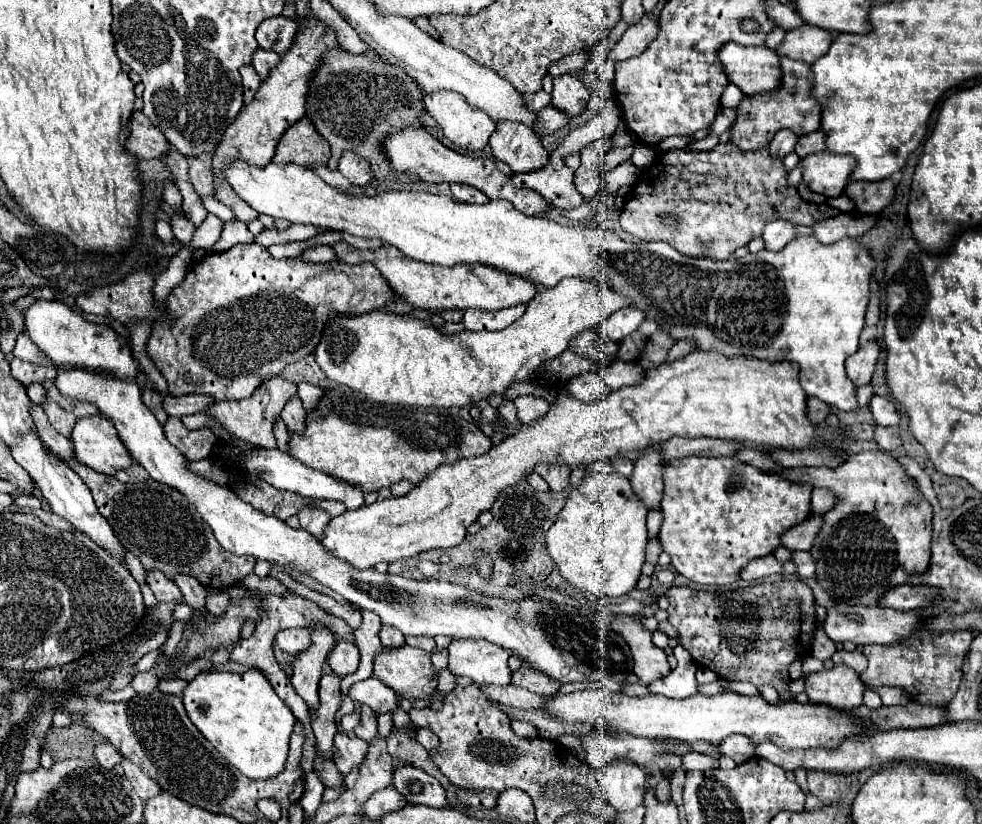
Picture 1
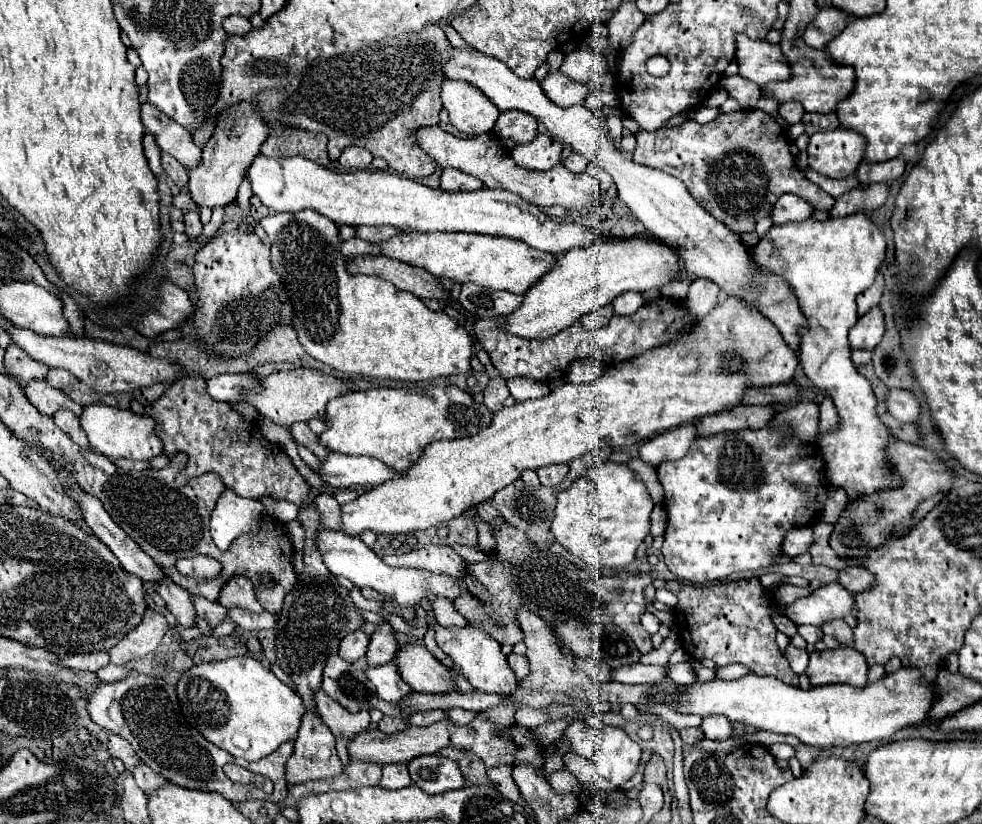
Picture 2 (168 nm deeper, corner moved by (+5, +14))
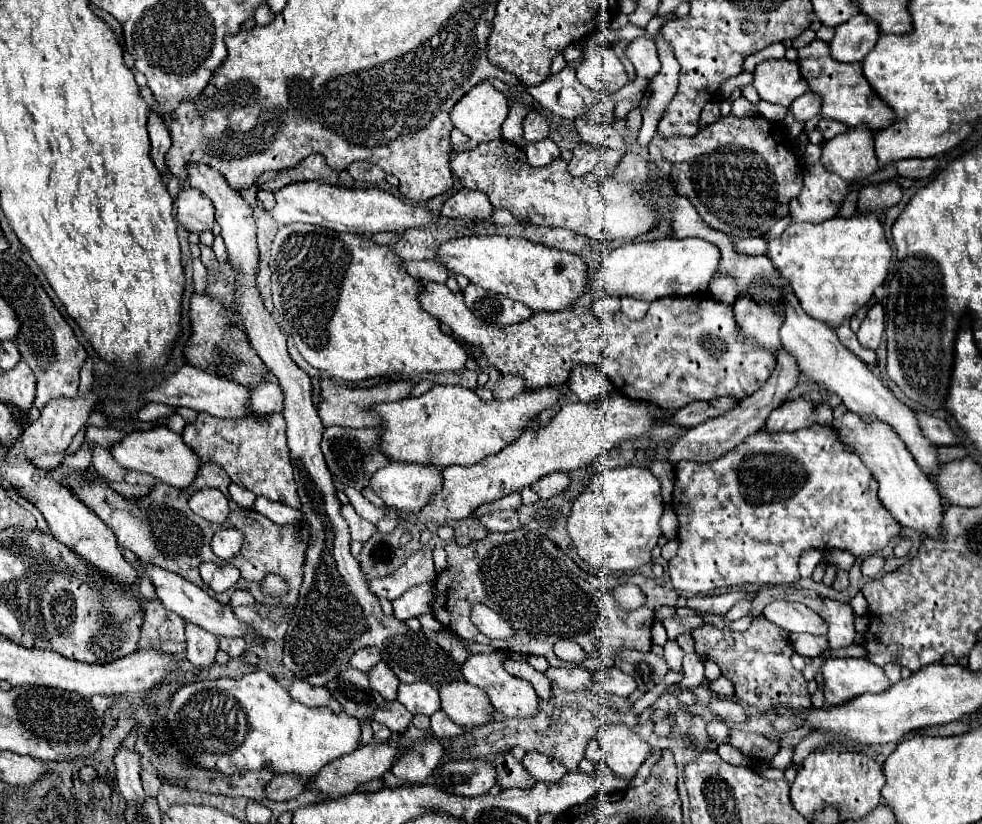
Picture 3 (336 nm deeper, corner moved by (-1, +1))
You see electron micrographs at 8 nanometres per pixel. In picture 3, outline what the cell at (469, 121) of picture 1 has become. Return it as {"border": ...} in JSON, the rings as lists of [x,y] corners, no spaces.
{"border":[[[485,80],[453,106],[451,122],[475,142],[491,142],[501,138],[501,124],[507,112],[509,102],[505,94]]]}

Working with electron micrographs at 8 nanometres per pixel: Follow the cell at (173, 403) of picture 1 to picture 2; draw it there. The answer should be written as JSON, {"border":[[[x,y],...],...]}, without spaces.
{"border":[[[221,373],[213,379],[207,379],[205,391],[215,401],[233,403],[233,401],[237,401],[237,393],[241,393],[241,385],[245,385],[245,381],[249,381],[249,373],[241,373],[241,375]]]}

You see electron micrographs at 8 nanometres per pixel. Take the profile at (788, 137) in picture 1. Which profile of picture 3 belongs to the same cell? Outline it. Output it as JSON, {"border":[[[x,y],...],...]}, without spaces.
{"border":[[[807,92],[803,94],[801,98],[797,98],[793,104],[791,104],[791,112],[795,114],[797,120],[811,120],[813,116],[817,116],[821,110],[821,98],[819,94],[813,94],[813,92]]]}

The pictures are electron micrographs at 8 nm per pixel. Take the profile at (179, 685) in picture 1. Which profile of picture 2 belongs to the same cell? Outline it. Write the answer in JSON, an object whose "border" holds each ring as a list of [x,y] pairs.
{"border":[[[231,577],[223,589],[219,601],[231,601],[231,607],[241,607],[253,613],[263,613],[265,609],[257,601],[255,587],[247,577]]]}

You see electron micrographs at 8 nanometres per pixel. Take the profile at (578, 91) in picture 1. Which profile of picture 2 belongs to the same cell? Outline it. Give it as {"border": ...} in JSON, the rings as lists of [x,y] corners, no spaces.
{"border":[[[573,51],[563,57],[561,73],[577,83],[589,83],[593,71],[603,71],[603,57],[593,51]]]}

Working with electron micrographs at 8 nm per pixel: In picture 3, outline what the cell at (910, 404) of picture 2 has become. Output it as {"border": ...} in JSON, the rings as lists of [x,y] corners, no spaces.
{"border":[[[917,412],[917,418],[919,418],[919,424],[921,424],[921,430],[923,434],[937,446],[955,446],[959,444],[961,440],[953,434],[953,430],[949,428],[949,424],[945,420],[939,420],[939,418],[933,418],[925,412]]]}

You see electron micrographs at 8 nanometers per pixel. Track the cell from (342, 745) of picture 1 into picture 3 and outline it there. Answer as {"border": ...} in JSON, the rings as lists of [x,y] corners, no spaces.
{"border":[[[293,680],[289,684],[289,694],[293,700],[305,704],[305,706],[327,706],[333,712],[341,712],[341,704],[331,696],[331,692],[325,686],[313,686],[305,680]]]}

